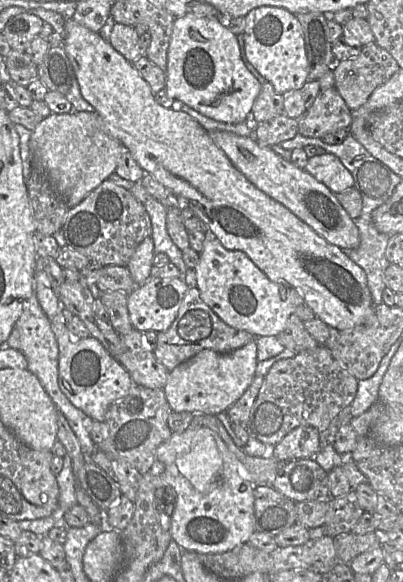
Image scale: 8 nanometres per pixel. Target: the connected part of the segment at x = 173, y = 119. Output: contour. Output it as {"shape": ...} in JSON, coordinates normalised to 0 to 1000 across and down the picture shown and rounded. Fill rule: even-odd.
{"shape":[[[179,29],[161,33],[161,89],[174,103],[189,136],[194,139],[206,168],[236,187],[251,201],[268,230],[305,247],[340,277],[347,287],[377,301],[390,311],[414,321],[432,335],[457,338],[469,347],[474,357],[519,390],[524,402],[566,430],[591,430],[605,433],[625,450],[650,464],[677,485],[717,488],[744,498],[757,517],[777,533],[784,545],[804,552],[814,560],[841,569],[871,565],[901,557],[928,531],[928,521],[911,488],[911,476],[903,464],[878,452],[856,433],[834,421],[819,419],[801,407],[787,402],[772,390],[744,378],[717,359],[697,349],[663,337],[635,323],[566,273],[558,263],[529,244],[521,229],[509,223],[481,203],[454,191],[434,191],[400,182],[385,170],[370,144],[355,136],[350,127],[318,107],[295,89],[261,70],[243,57],[231,55],[191,40]]]}

